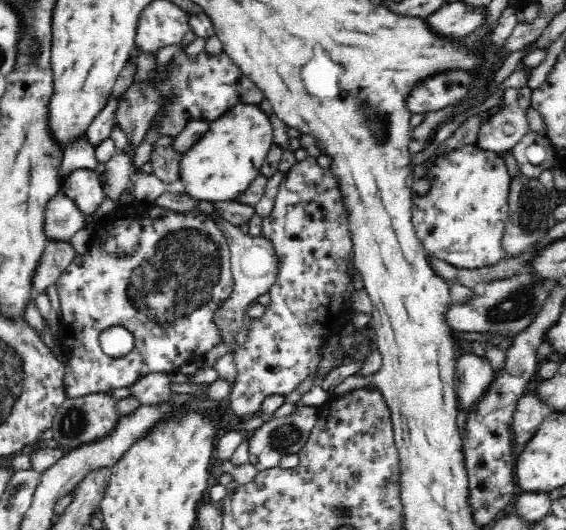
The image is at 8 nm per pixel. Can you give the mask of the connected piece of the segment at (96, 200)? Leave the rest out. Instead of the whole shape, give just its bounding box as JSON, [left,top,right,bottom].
[60,168,105,215]

